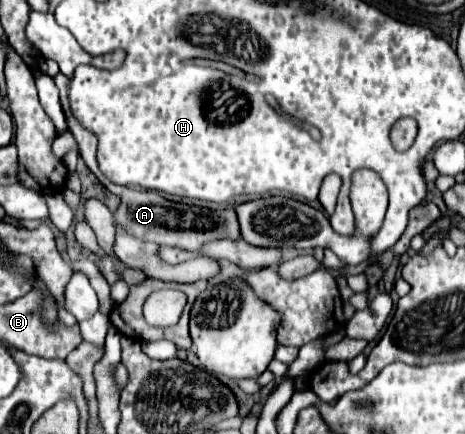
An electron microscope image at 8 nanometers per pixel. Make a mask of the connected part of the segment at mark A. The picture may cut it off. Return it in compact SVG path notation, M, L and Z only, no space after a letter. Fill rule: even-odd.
M117 188L115 194L121 198L121 206L115 212L115 226L123 228L127 234L135 238L143 238L147 242L155 242L159 246L177 246L183 250L201 250L203 244L231 238L239 240L239 222L235 210L211 210L201 206L177 204L165 200L161 194L151 190L131 190L131 188Z

